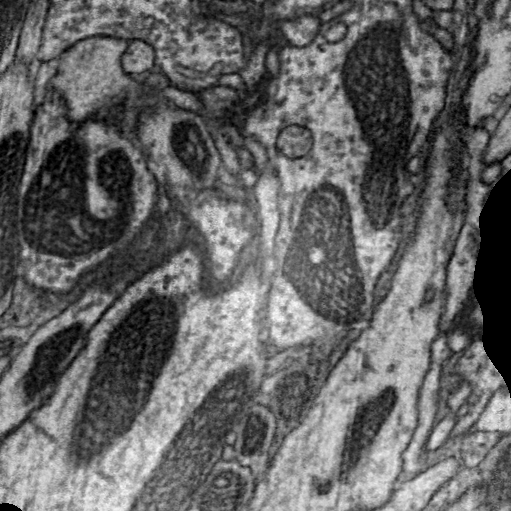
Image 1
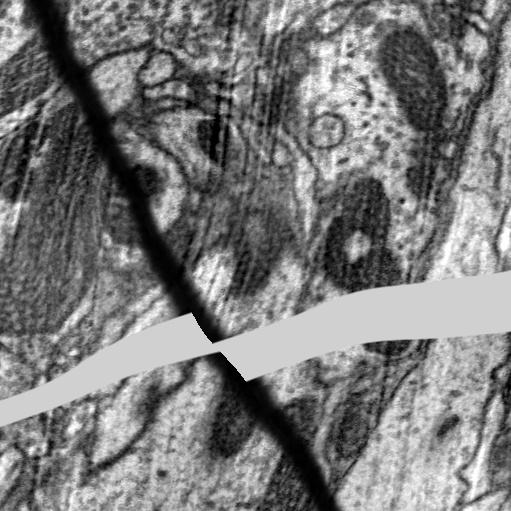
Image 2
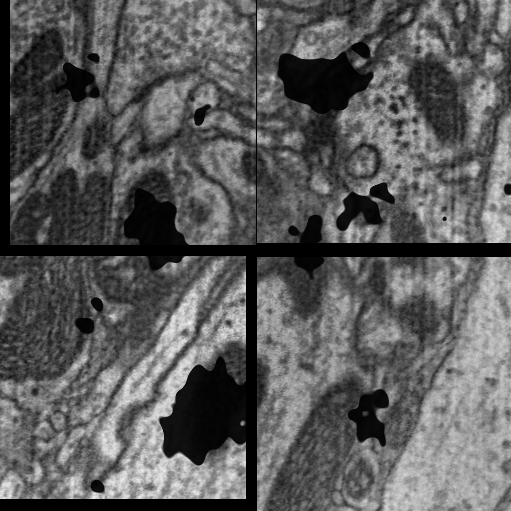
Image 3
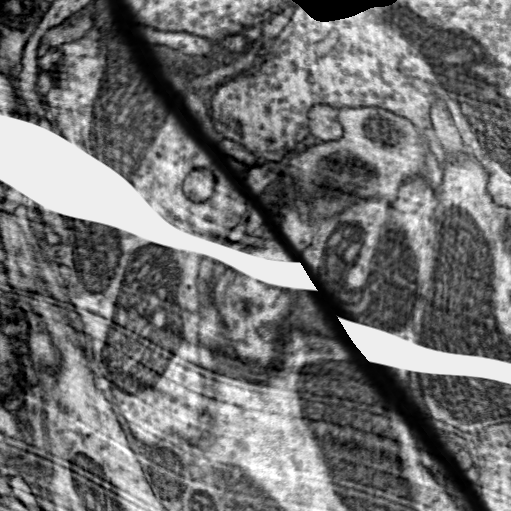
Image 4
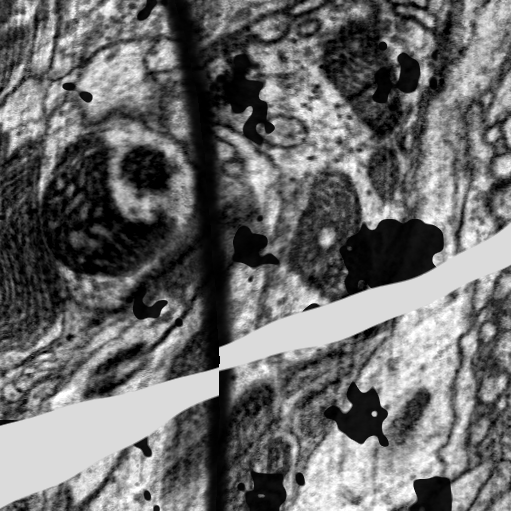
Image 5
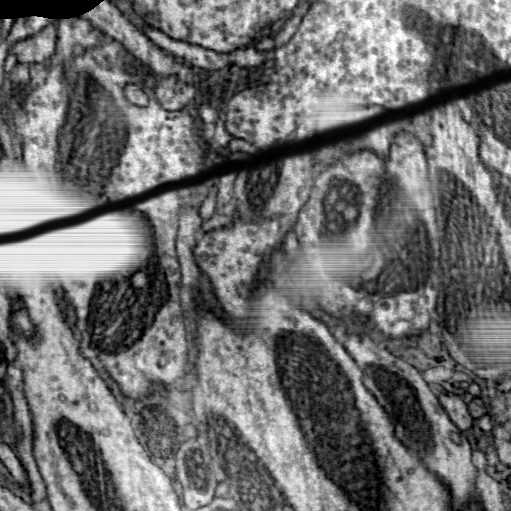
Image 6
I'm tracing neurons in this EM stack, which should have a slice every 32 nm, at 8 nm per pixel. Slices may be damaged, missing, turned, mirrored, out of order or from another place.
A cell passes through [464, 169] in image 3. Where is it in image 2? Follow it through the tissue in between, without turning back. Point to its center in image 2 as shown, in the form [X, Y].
[450, 149]

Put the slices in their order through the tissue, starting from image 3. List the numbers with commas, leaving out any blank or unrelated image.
3, 2, 5, 1, 6, 4

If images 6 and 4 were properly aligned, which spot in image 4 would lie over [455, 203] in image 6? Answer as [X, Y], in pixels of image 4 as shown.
[455, 236]

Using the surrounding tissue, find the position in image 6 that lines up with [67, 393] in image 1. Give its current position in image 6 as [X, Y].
[383, 432]

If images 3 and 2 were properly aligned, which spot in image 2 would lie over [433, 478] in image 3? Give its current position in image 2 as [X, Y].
[386, 484]

